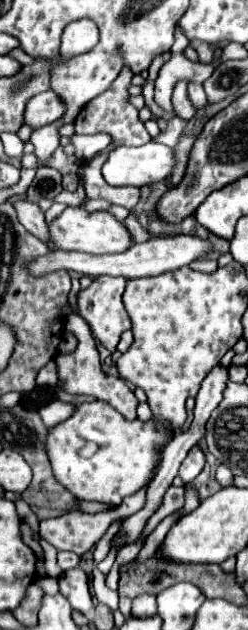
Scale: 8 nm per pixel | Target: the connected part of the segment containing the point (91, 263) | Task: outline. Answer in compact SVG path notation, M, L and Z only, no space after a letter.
M175 235L175 237L155 237L149 239L145 243L133 245L131 249L127 249L127 253L113 253L113 255L87 255L87 253L77 253L77 251L59 251L53 249L49 255L39 257L37 261L29 263L27 269L33 275L45 275L57 269L67 269L67 271L77 271L81 275L123 275L127 279L135 279L135 277L149 277L149 275L159 275L159 273L167 273L167 271L175 271L183 265L189 265L191 261L203 257L207 251L211 249L211 245L199 237L191 237L191 235Z

